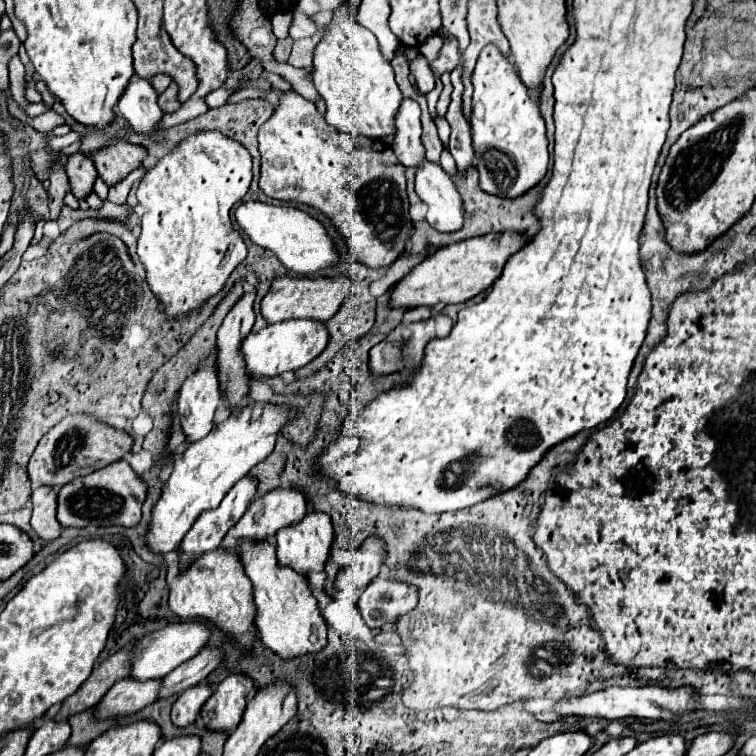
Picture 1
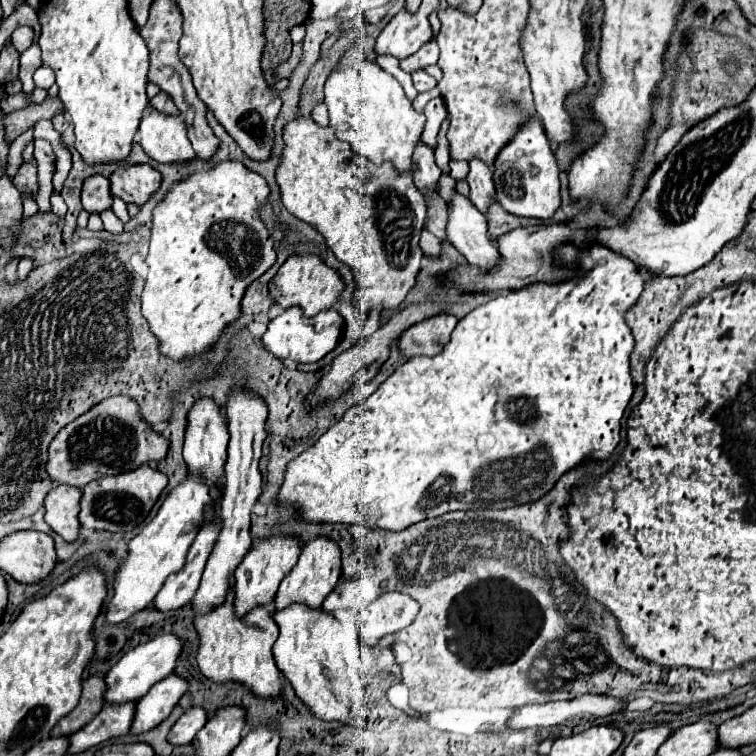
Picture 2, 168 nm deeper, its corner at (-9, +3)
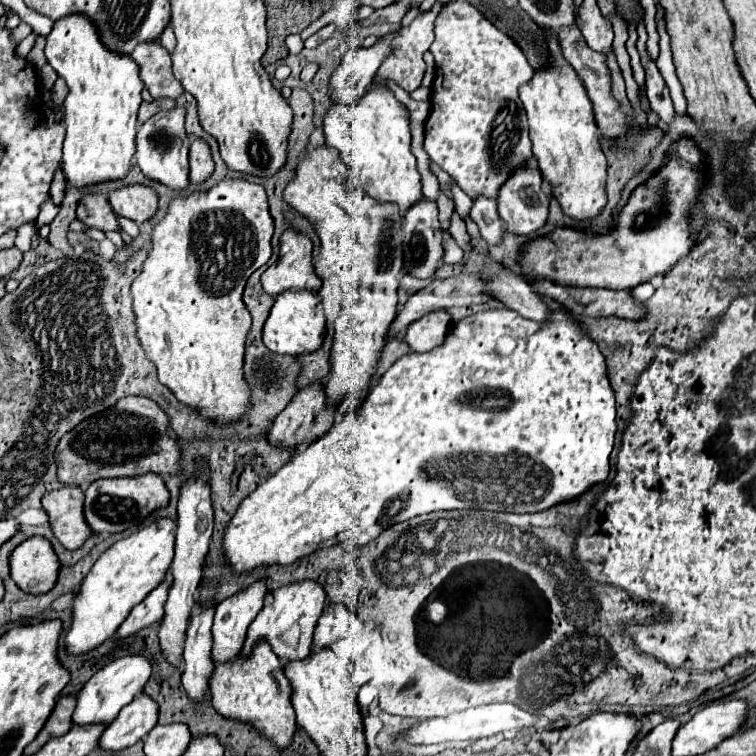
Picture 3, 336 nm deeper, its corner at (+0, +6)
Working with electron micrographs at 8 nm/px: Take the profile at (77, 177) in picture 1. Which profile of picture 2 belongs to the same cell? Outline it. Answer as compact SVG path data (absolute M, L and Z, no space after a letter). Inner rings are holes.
M93 176L91 180L87 180L87 184L83 184L81 202L89 214L101 214L109 210L113 204L113 196L109 192L109 180L103 176Z

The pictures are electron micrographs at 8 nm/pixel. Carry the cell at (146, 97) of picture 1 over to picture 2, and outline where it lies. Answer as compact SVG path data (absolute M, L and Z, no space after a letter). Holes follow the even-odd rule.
M147 106L139 126L139 138L145 154L159 164L183 164L195 160L185 120L179 116L159 114Z

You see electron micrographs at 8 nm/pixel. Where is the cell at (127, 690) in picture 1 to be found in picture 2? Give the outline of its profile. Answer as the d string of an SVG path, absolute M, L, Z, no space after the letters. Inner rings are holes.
M135 704L103 706L103 710L87 726L69 736L67 754L79 754L111 738L125 736L131 728L133 714L135 714Z

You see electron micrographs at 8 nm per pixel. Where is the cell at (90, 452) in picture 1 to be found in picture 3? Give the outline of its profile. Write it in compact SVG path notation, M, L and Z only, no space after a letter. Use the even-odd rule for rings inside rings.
M130 395L64 433L56 445L56 475L64 485L82 487L104 477L134 477L148 471L172 475L178 471L178 459L180 447L168 435L164 411L152 399Z

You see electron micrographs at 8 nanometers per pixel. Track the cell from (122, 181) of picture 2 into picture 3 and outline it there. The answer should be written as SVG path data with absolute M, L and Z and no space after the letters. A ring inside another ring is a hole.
M136 183L136 185L126 185L126 187L110 191L108 201L114 213L124 215L136 223L142 223L156 213L158 197L152 187Z

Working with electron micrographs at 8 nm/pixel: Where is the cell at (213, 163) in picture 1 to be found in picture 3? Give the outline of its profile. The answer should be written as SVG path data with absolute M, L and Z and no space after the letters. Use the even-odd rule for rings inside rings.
M224 177L222 181L218 181L214 187L210 187L208 191L194 191L186 197L174 197L168 205L168 211L164 215L164 219L154 225L152 229L152 247L148 251L148 257L144 261L142 273L136 277L136 281L132 283L132 297L134 297L134 313L136 313L136 337L140 339L146 357L156 365L158 369L158 379L172 389L172 393L186 405L198 407L202 411L204 417L212 417L218 423L226 423L226 421L234 421L240 419L246 409L248 409L248 387L242 375L242 365L244 365L244 339L246 333L250 329L250 313L246 309L246 305L242 303L242 291L244 285L248 281L248 277L260 269L264 263L268 263L270 255L272 255L272 247L270 247L270 239L274 233L274 221L268 213L268 201L266 201L266 191L262 189L262 185L250 183L246 179L234 179L234 177Z

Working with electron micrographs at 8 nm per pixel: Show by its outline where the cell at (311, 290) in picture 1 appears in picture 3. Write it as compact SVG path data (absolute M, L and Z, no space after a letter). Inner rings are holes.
M288 229L280 237L280 257L262 275L262 287L268 295L276 297L284 291L318 291L320 279L312 265L312 241Z

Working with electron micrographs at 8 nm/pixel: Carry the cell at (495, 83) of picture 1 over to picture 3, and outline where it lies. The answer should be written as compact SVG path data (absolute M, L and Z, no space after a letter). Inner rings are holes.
M532 157L530 161L526 161L526 165L520 165L518 169L514 169L514 173L500 185L496 205L498 205L500 219L506 223L506 229L510 233L534 235L546 223L550 199L542 191L542 181L544 181L544 177L536 165L536 159Z

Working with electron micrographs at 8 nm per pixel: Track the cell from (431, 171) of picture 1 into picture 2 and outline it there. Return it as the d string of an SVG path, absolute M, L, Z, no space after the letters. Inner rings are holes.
M455 194L453 206L449 208L447 224L449 242L465 256L473 266L479 266L483 272L497 268L501 254L497 244L489 238L485 216L461 194Z

